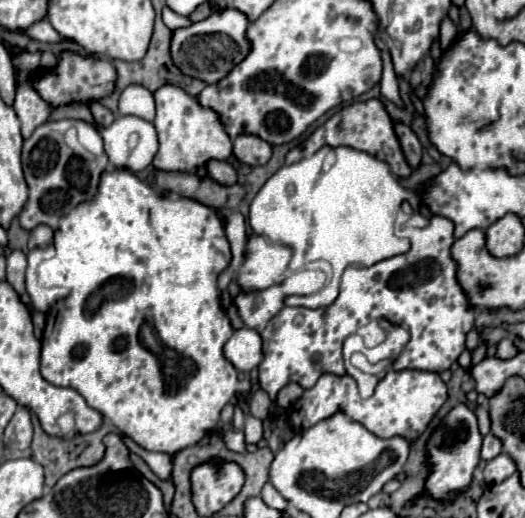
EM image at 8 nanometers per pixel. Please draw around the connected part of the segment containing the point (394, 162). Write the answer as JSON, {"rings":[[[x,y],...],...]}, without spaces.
{"rings":[[[373,98],[373,100],[365,100],[365,102],[355,102],[355,104],[349,104],[345,108],[341,108],[337,114],[333,114],[323,126],[319,126],[307,140],[305,140],[305,146],[303,148],[295,148],[287,154],[285,162],[287,164],[293,164],[293,162],[299,162],[301,158],[307,158],[311,156],[313,152],[317,152],[321,146],[331,146],[331,148],[337,148],[337,146],[351,146],[355,150],[363,150],[367,154],[379,154],[381,152],[381,160],[389,164],[391,172],[399,178],[407,178],[409,172],[407,172],[407,160],[405,160],[405,154],[401,150],[401,144],[397,140],[397,134],[393,130],[393,120],[391,116],[387,114],[383,102],[379,98]]]}

